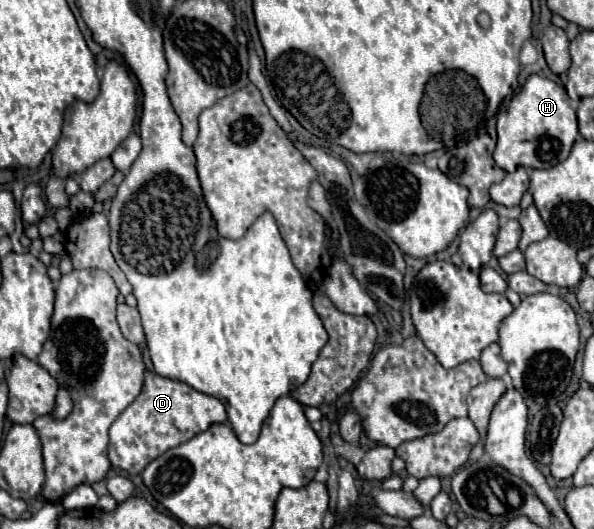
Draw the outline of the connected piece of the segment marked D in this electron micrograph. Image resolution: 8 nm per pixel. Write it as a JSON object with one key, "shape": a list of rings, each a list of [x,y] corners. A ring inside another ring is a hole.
{"shape":[[[146,371],[140,395],[110,427],[110,463],[118,469],[124,469],[128,475],[140,475],[150,461],[154,461],[168,449],[178,447],[180,443],[206,431],[210,425],[224,421],[226,409],[216,397],[200,393],[182,381],[166,379],[158,373]]]}

